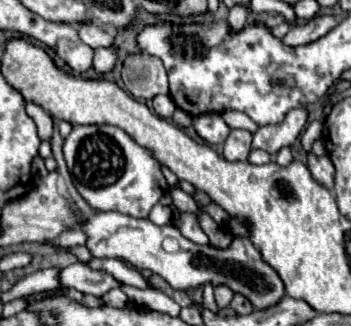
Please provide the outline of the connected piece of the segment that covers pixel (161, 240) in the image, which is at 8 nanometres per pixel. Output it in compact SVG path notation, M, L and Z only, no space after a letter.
M98 212L94 218L88 218L80 230L88 234L86 246L96 258L118 258L132 266L146 268L162 276L176 290L190 290L206 282L212 282L214 286L226 284L234 292L244 294L254 308L274 306L284 296L284 284L280 276L262 260L260 252L248 238L234 238L226 250L200 246L184 238L172 224L156 226L150 220L124 216L120 212Z

